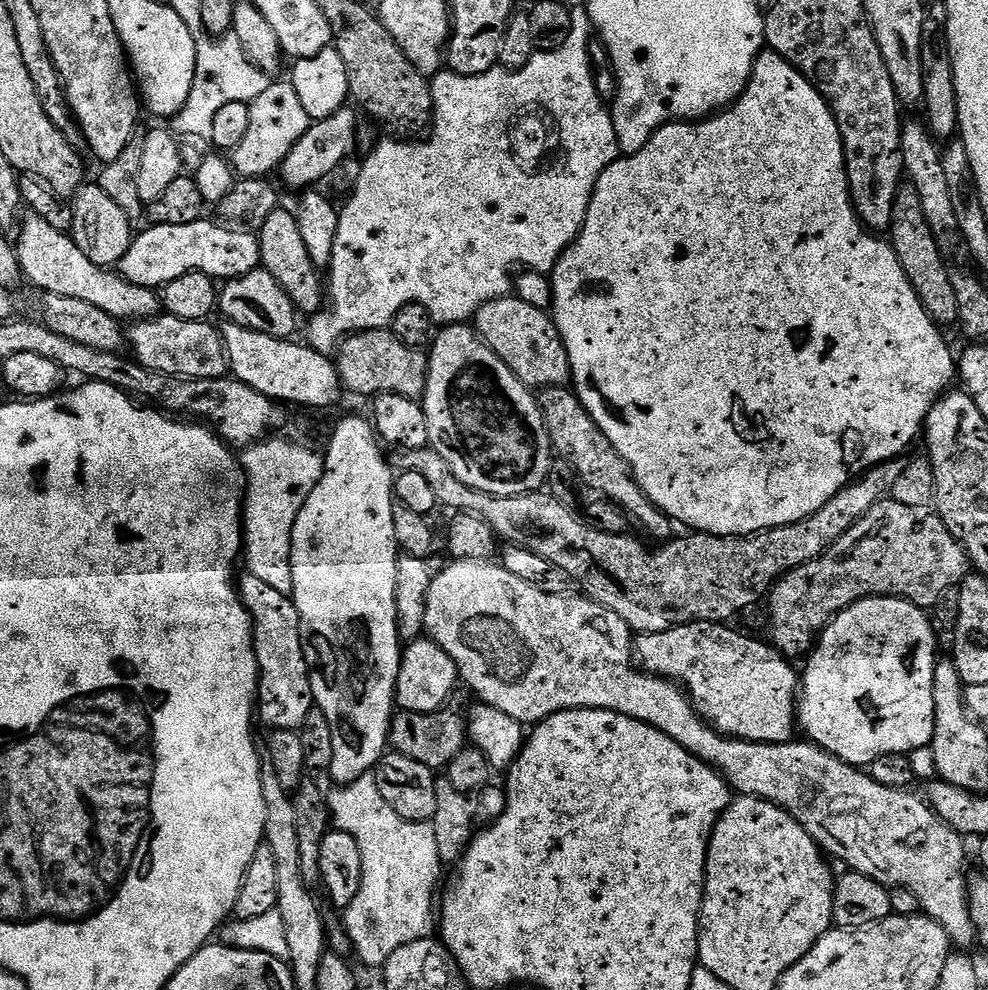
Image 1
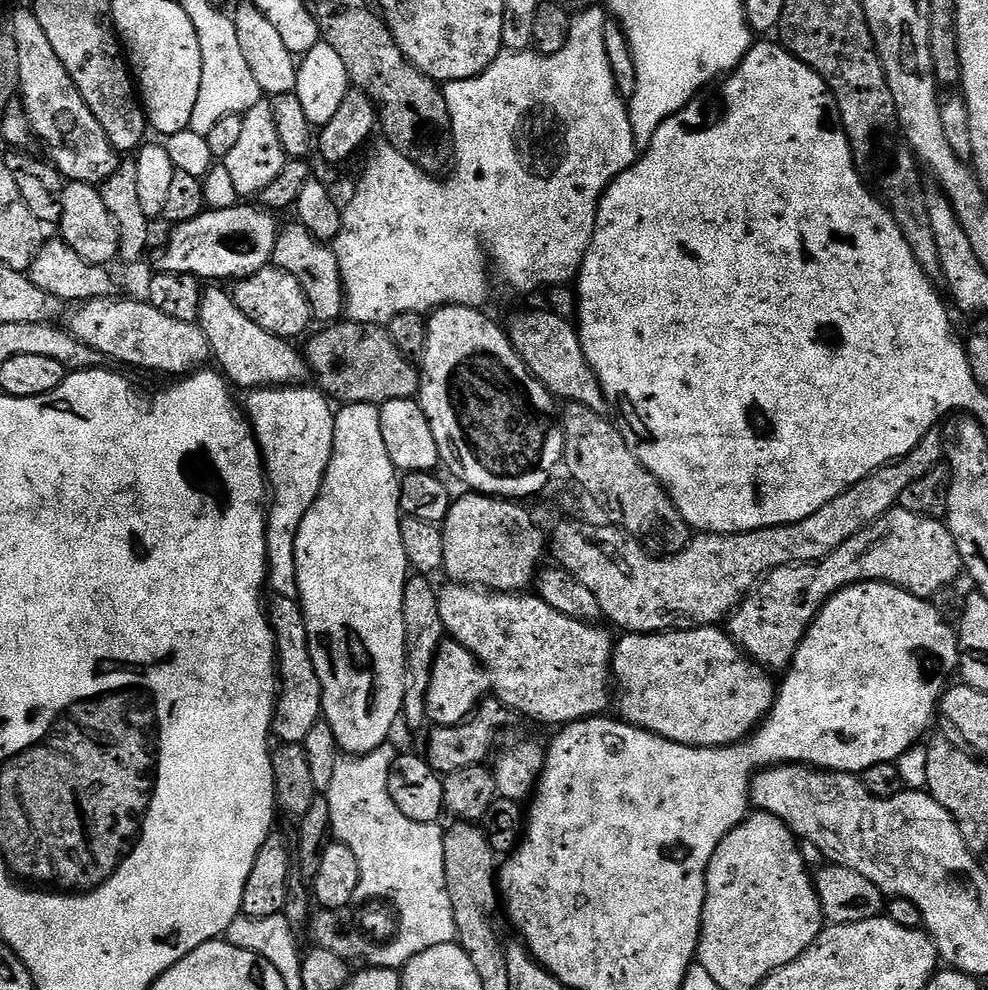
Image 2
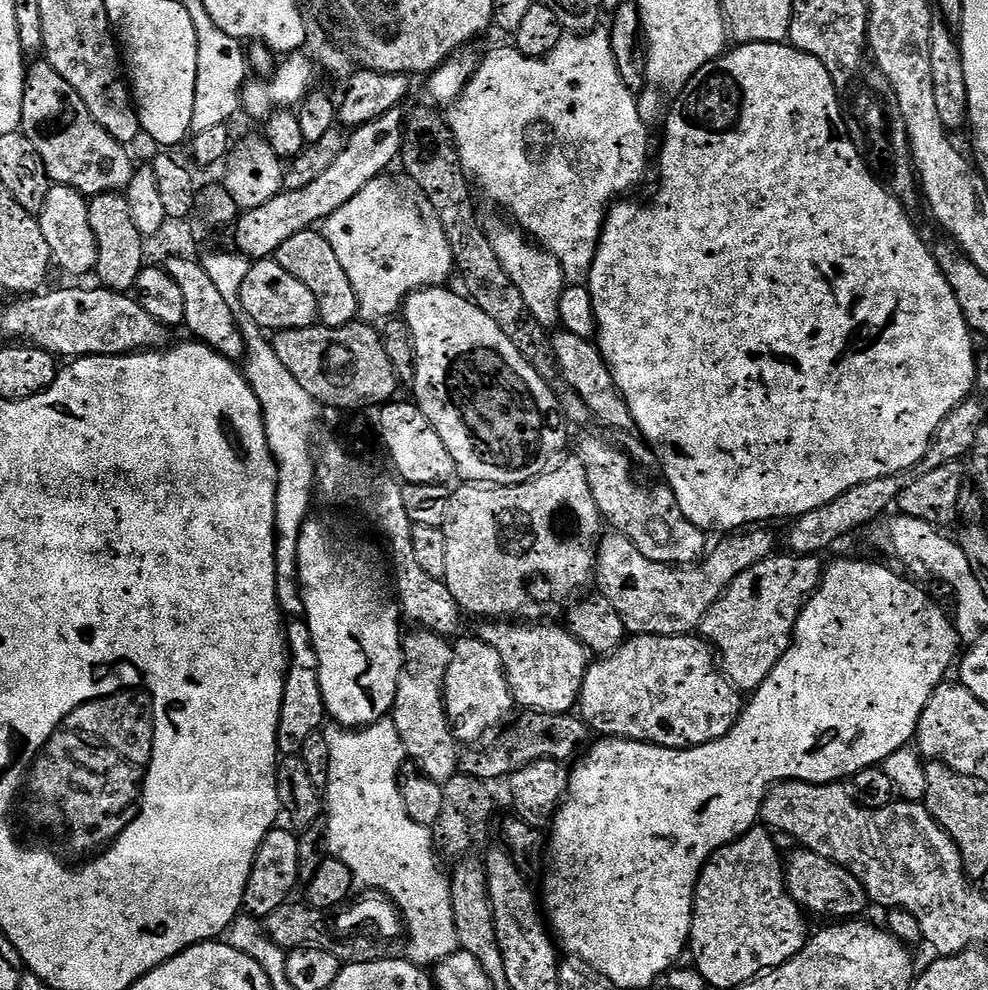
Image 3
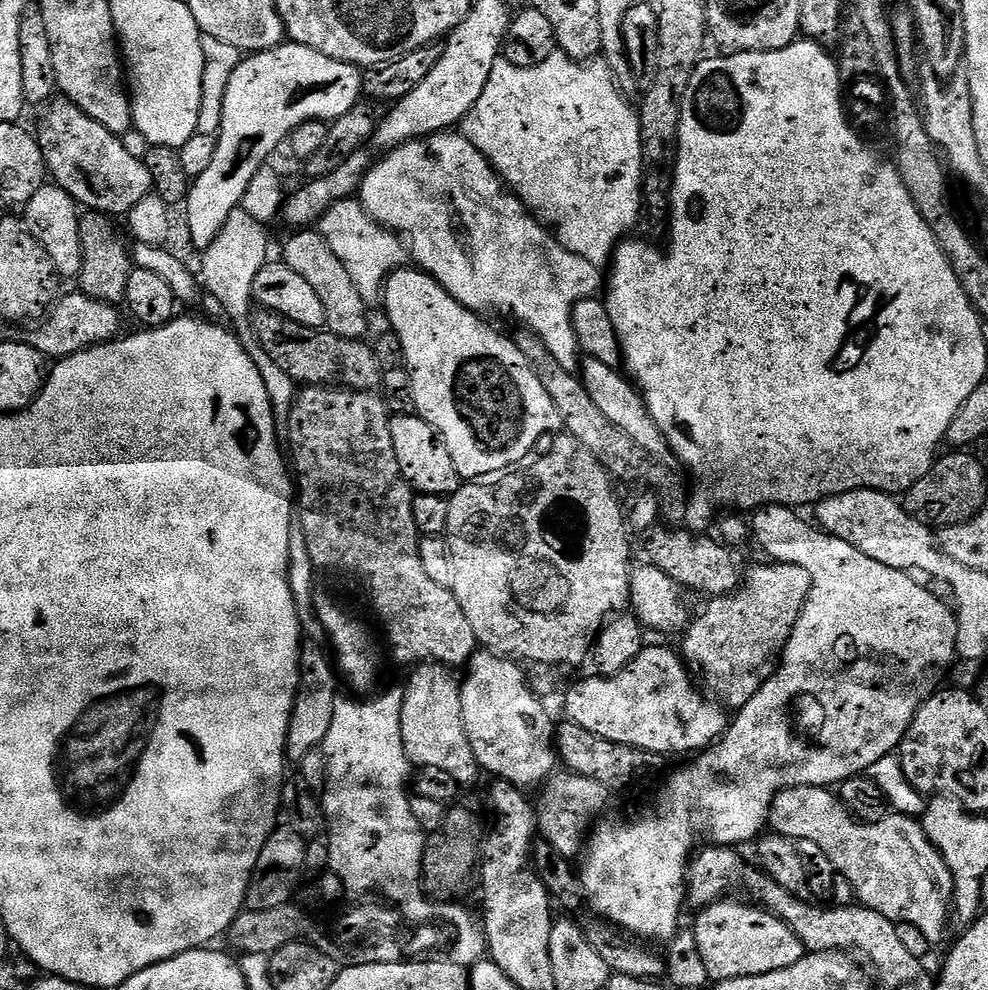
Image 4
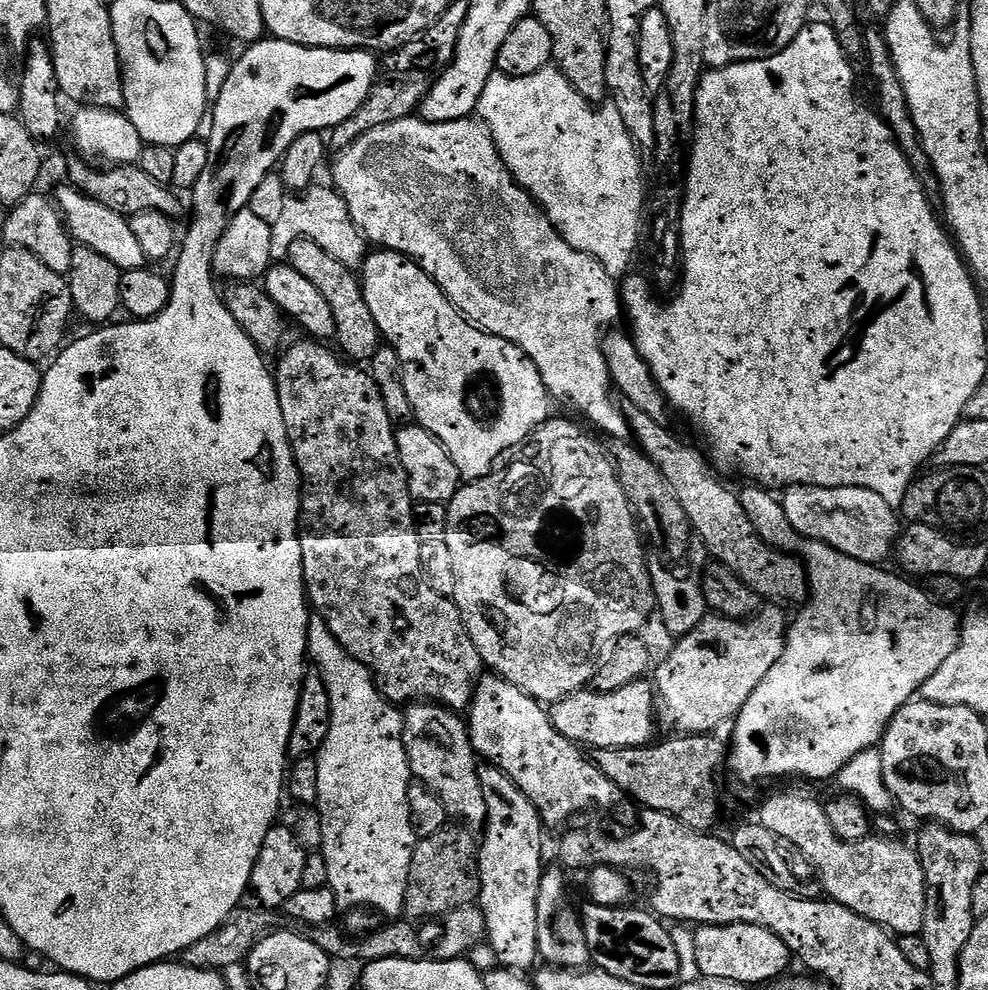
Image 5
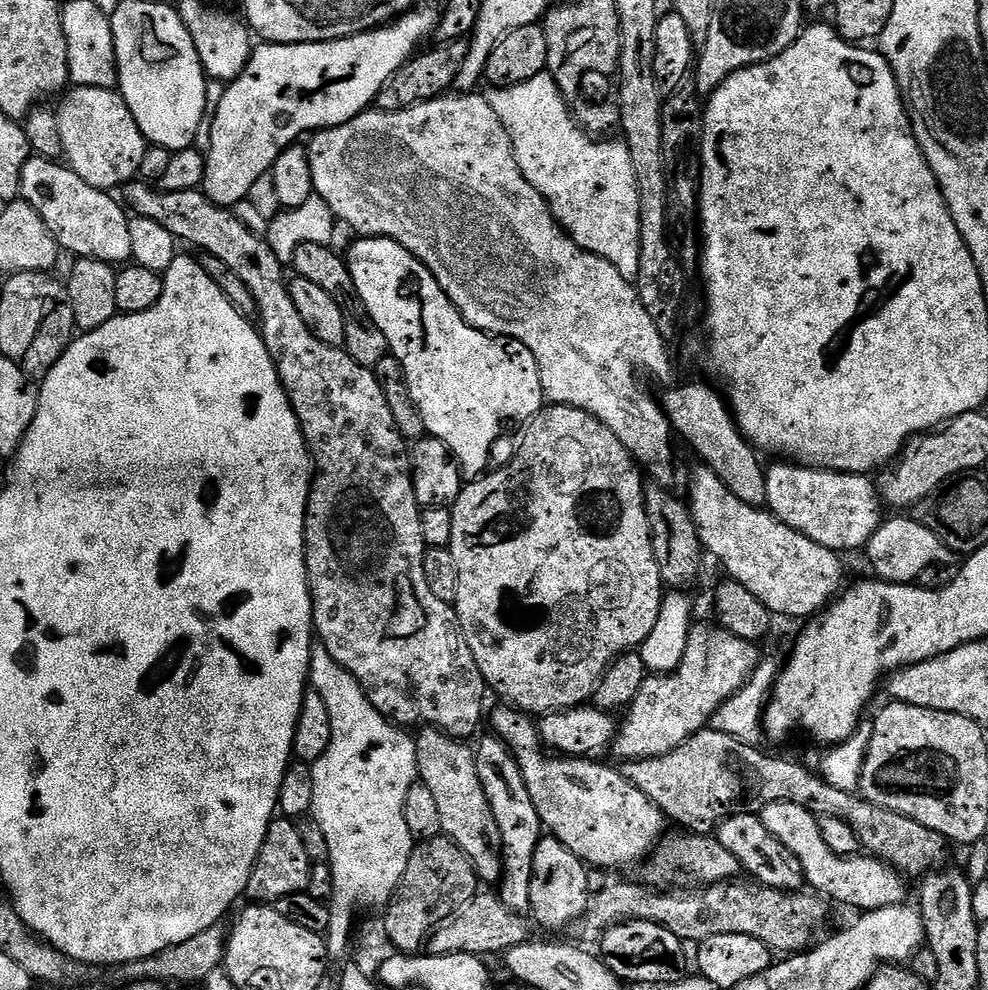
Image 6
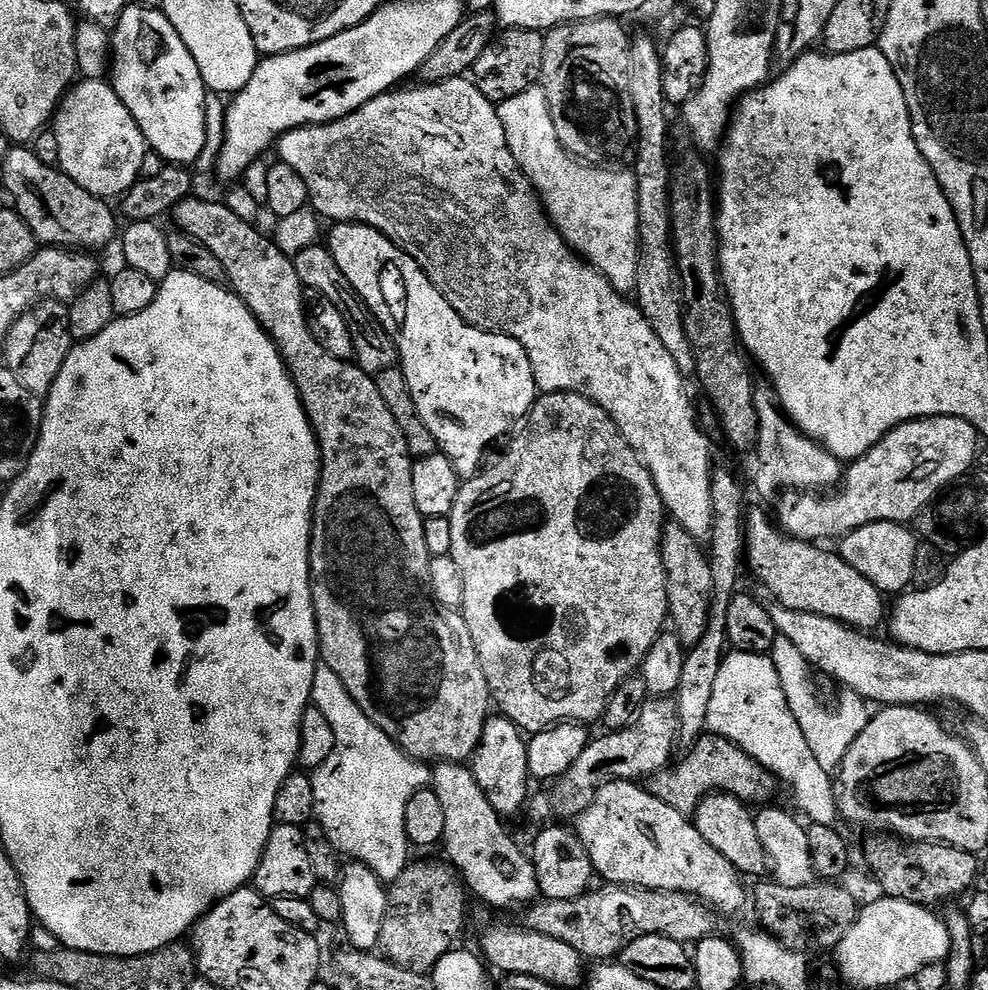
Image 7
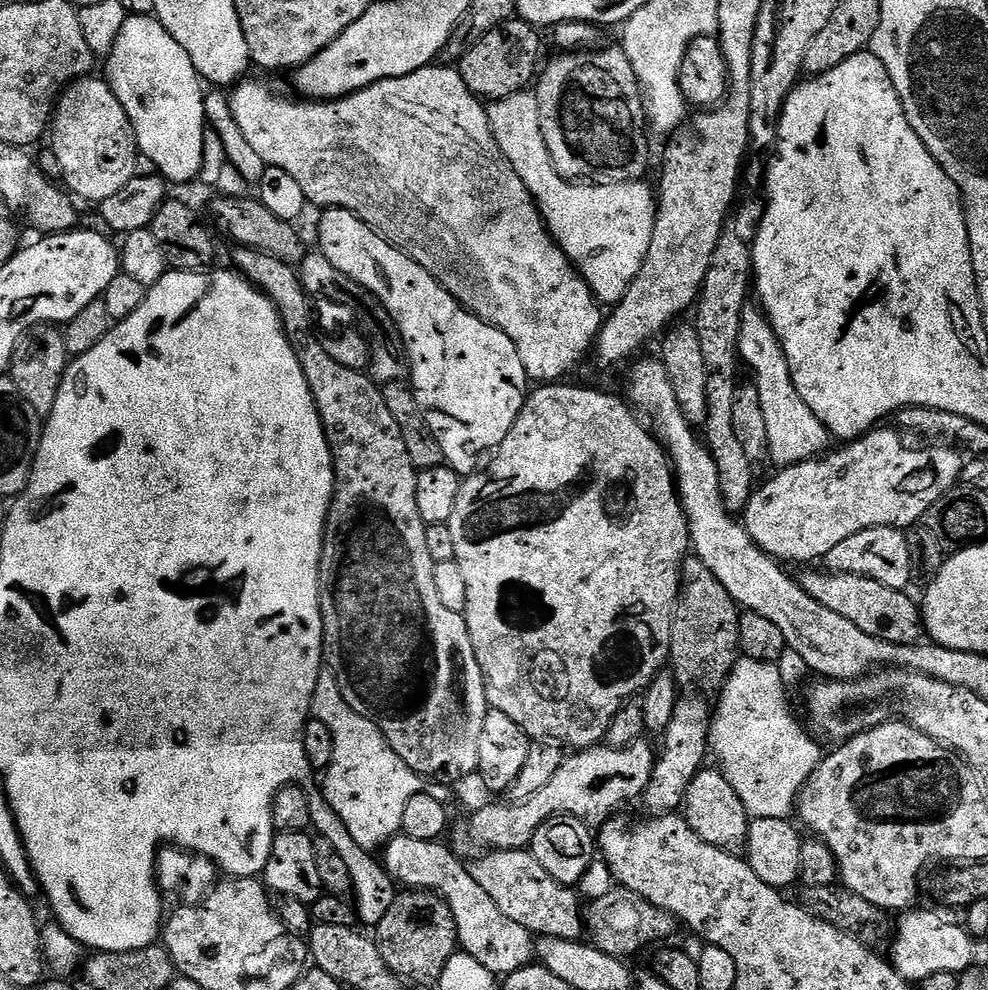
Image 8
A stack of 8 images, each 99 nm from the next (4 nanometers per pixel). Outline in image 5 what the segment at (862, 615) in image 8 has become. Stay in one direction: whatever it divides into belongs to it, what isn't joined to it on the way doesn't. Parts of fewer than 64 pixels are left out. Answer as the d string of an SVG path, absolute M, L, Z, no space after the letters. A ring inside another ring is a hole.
M633 409L628 417L629 429L635 441L673 486L682 508L691 520L693 531L699 539L701 537L704 540L714 556L712 558L731 569L743 584L753 588L756 595L765 601L780 606L799 605L807 601L810 591L807 568L795 555L785 554L761 538L750 518L746 518L746 510L742 510L739 495L714 477L707 457L704 458L696 449L684 444L657 417L637 409Z

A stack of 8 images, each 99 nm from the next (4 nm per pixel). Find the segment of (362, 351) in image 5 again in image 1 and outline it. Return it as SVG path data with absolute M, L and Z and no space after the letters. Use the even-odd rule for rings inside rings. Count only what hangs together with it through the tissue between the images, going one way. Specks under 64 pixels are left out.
M278 206L270 218L258 229L258 239L260 242L260 263L265 272L274 274L278 286L286 290L292 305L296 307L297 313L312 312L316 314L320 308L326 304L326 280L322 277L321 269L314 266L310 260L309 251L306 250L302 233L299 230L297 213L290 210L287 212L284 206Z

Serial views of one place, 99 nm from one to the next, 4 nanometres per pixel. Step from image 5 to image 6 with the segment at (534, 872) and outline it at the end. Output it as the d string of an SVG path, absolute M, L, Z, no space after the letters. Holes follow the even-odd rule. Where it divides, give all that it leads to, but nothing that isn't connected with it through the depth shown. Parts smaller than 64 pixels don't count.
M488 734L480 745L475 745L474 751L478 778L482 782L482 790L494 814L494 822L498 822L498 830L504 843L504 874L498 881L498 895L510 910L524 914L532 907L530 902L532 859L534 850L542 839L538 810L534 810L534 802L530 802L530 790L526 790L526 782L522 778L522 770L515 755L499 736Z

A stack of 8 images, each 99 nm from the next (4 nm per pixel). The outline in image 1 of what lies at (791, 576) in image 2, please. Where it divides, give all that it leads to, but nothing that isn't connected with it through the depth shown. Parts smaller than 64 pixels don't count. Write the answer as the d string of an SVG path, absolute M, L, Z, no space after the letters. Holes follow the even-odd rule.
M885 498L874 505L857 524L850 526L850 530L846 530L846 534L842 534L834 546L801 568L787 572L772 585L766 597L768 632L772 635L770 643L786 657L807 657L825 626L854 602L871 596L897 596L922 609L932 610L969 572L970 565L964 548L950 534L950 530L946 530L935 511L902 506L902 502Z

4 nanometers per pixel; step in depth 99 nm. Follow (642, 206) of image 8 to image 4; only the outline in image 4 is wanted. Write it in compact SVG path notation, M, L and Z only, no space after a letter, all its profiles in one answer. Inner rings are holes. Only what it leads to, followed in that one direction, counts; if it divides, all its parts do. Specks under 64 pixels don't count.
M557 50L538 66L523 68L514 66L503 58L494 62L494 70L490 70L490 82L486 82L486 90L482 90L482 98L474 102L468 115L462 121L462 134L492 164L505 185L514 189L515 195L525 204L553 236L560 241L566 250L586 258L586 262L604 266L611 261L618 245L629 235L628 232L639 220L642 220L642 193L644 191L644 155L642 154L642 134L640 133L640 117L637 109L628 105L629 97L621 92L615 76L603 62L581 62L573 60L565 52Z

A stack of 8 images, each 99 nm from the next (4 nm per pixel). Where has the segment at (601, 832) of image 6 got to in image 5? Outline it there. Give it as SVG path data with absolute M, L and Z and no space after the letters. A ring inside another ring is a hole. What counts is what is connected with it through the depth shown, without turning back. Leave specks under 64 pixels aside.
M481 675L472 694L468 714L468 736L472 740L472 748L477 757L483 758L496 768L501 768L516 783L518 790L522 790L522 794L530 798L530 802L538 810L540 819L549 829L556 828L559 824L567 825L571 816L586 811L591 804L597 804L600 808L612 808L622 800L620 788L614 786L614 782L610 782L610 778L606 778L606 774L600 772L595 759L588 757L587 760L584 757L585 749L579 744L574 744L553 726L549 709L503 676Z

